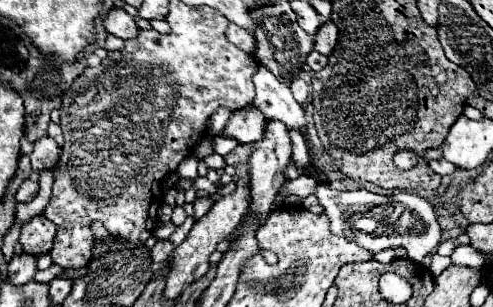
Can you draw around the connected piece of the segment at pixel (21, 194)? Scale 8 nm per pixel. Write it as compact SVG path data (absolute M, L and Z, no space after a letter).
M25 179L21 183L21 187L17 189L17 201L31 201L35 195L39 193L39 181L33 181L33 179Z

